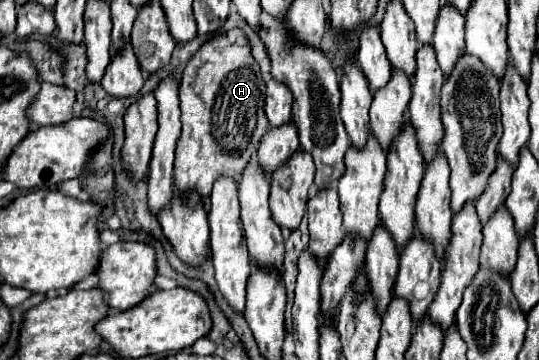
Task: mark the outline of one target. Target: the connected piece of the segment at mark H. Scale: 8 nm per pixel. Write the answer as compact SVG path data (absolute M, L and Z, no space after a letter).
M234 28L210 38L192 56L180 80L182 136L178 140L174 164L174 184L178 194L186 196L196 192L200 202L208 208L212 184L220 176L236 180L242 174L268 130L264 100L266 84L242 30Z

